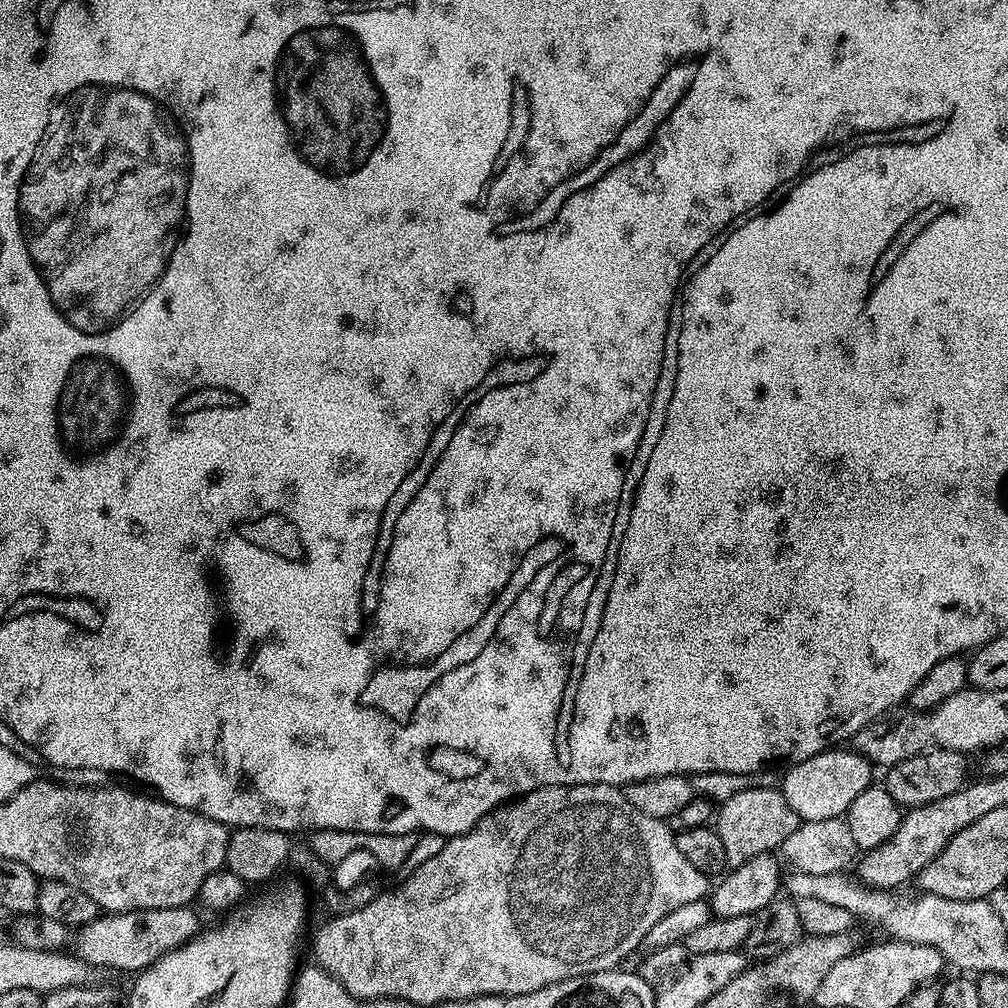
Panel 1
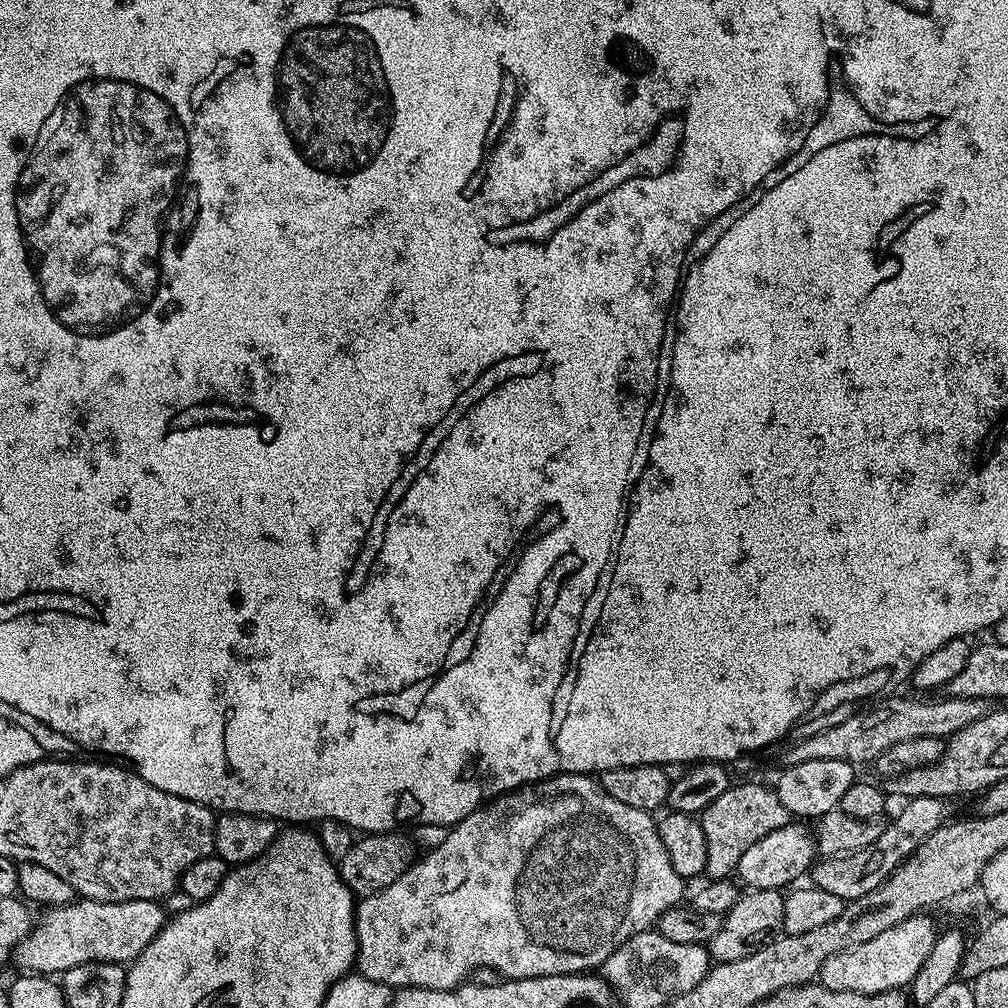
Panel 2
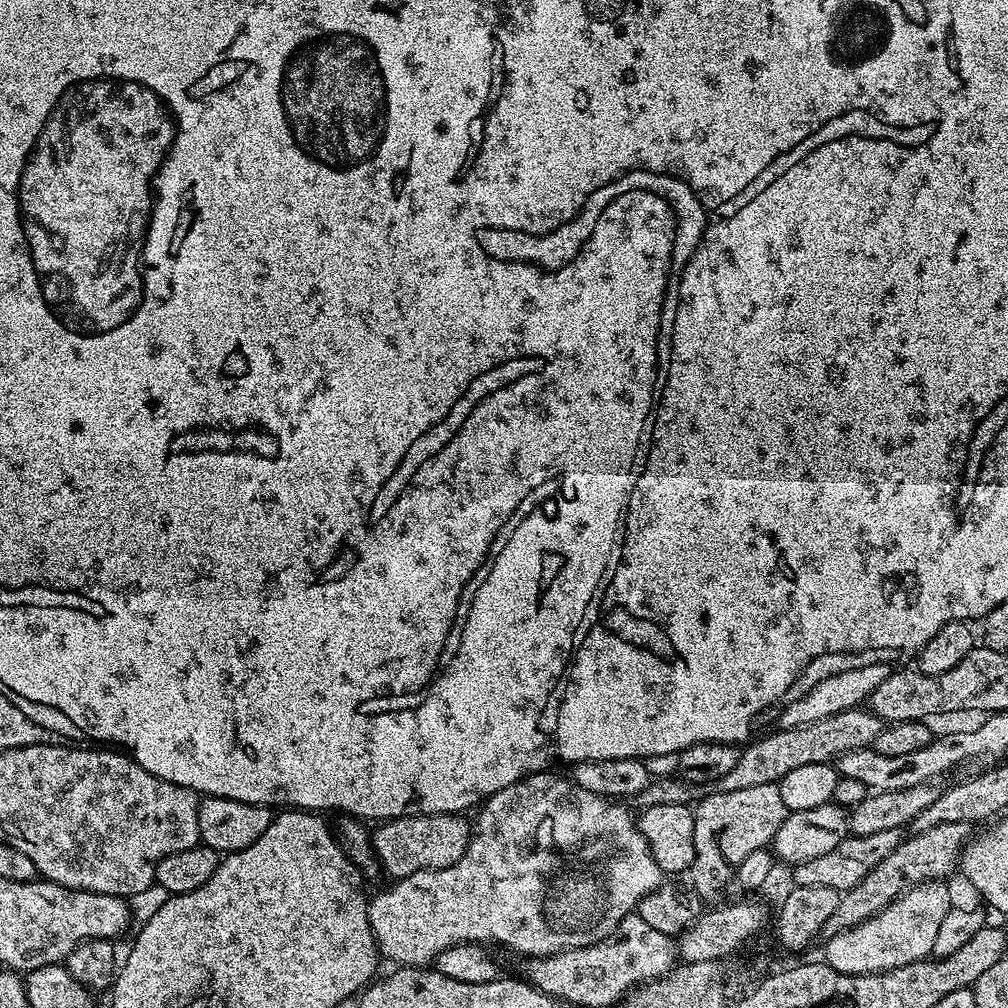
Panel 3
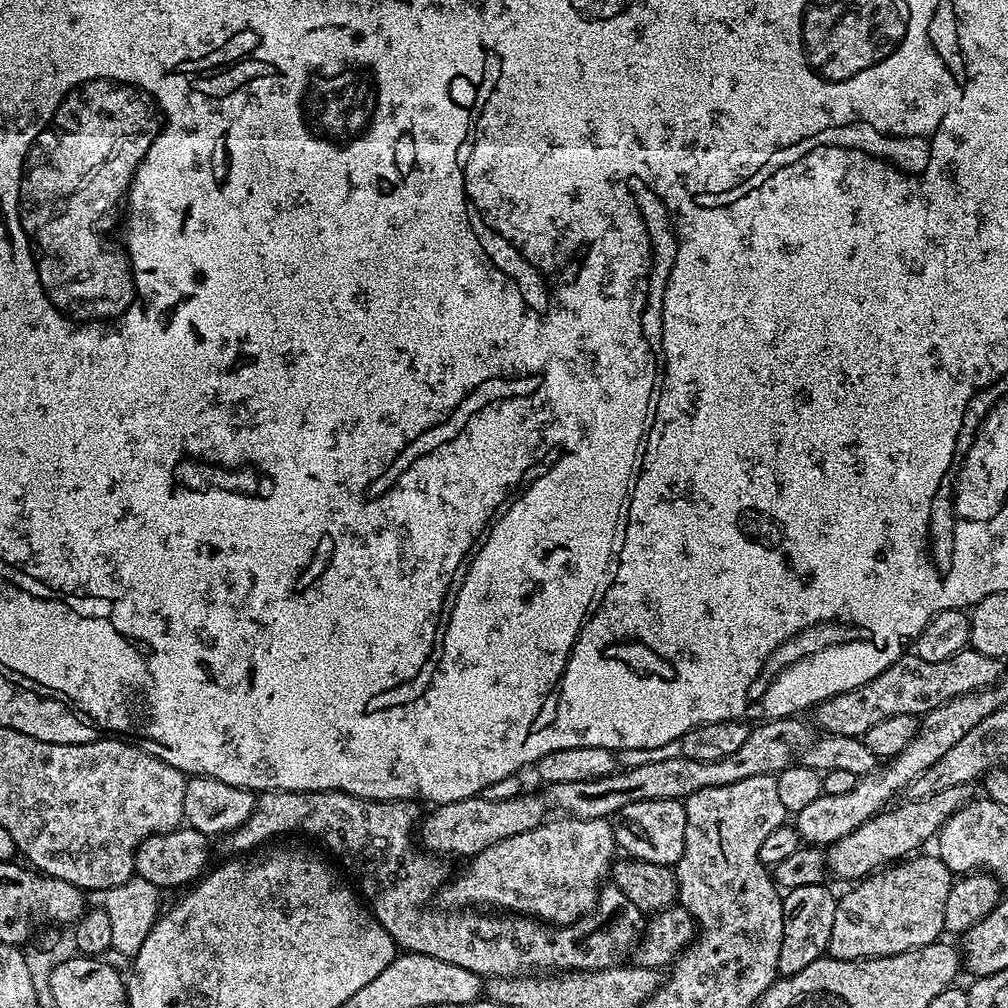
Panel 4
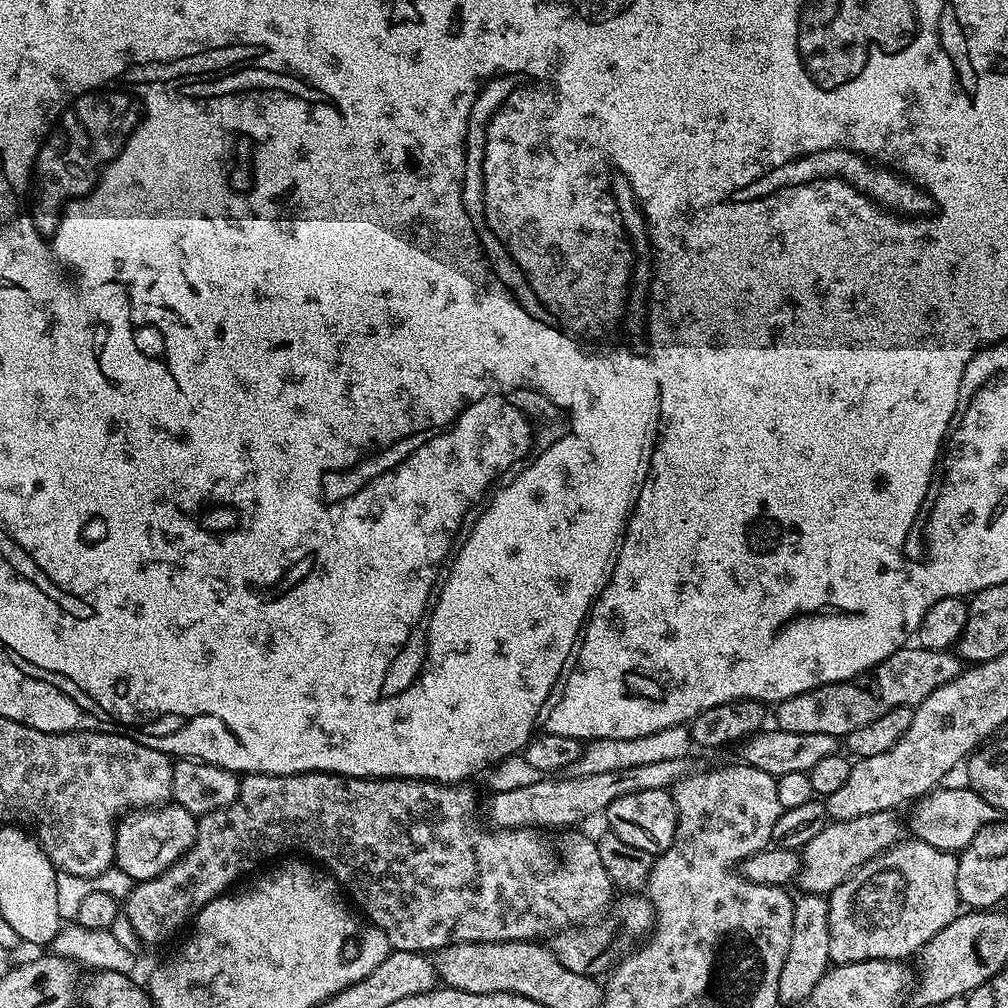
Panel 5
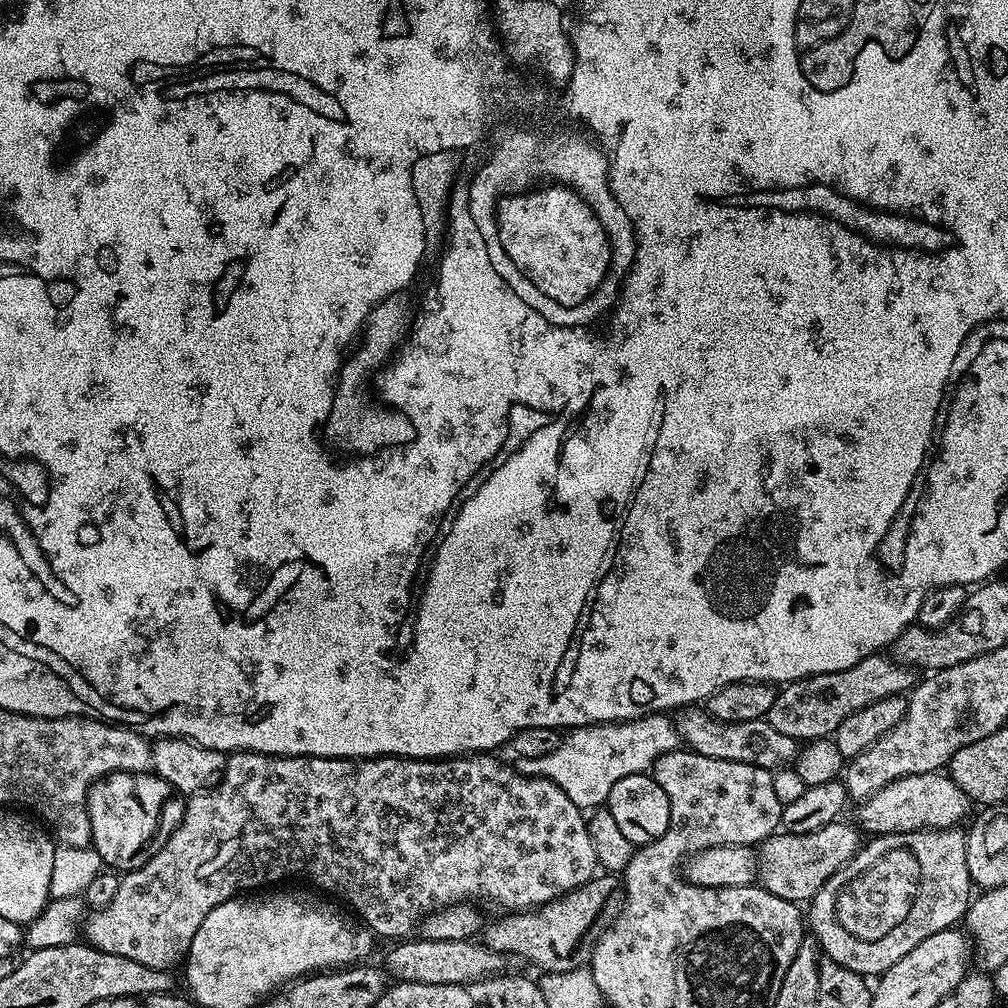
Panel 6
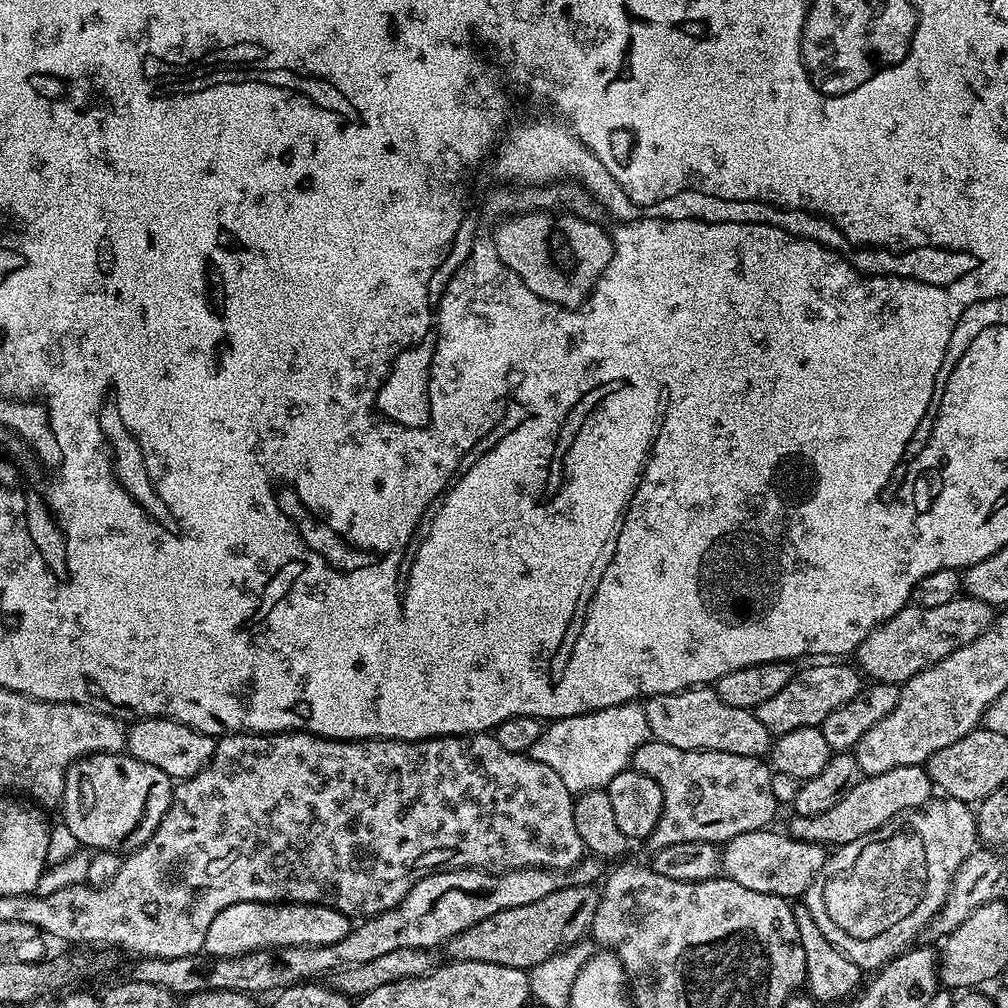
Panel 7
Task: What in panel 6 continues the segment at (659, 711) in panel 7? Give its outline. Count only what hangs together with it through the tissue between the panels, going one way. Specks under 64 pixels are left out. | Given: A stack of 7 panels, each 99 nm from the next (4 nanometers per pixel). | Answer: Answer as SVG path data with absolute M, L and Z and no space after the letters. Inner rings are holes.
M689 706L675 713L676 733L691 751L706 758L722 758L726 762L746 762L750 766L775 770L789 767L795 761L798 741L786 734L778 734L765 718L754 722L726 722L716 720L703 707Z

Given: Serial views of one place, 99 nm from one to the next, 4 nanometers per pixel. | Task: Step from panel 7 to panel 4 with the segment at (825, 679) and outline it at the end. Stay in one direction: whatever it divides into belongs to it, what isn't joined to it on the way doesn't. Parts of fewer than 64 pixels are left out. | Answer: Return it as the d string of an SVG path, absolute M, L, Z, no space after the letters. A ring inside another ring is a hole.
M970 646L954 654L954 658L946 658L946 662L922 662L922 658L915 654L905 654L882 670L878 678L866 682L860 688L834 694L834 698L823 700L811 709L810 720L821 733L863 738L870 726L886 718L894 718L894 714L910 714L920 718L925 712L932 712L954 698L992 687L1000 681L1000 664L997 657L982 654Z

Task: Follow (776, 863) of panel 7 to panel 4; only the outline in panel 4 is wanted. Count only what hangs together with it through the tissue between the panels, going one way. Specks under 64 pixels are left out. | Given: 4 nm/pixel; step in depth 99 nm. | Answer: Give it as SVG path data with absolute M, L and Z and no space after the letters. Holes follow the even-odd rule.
M975 783L962 786L950 786L947 790L938 790L938 794L930 794L918 800L907 799L904 804L897 803L887 810L881 810L862 822L844 838L838 838L826 848L826 868L840 880L859 882L873 872L881 871L913 854L919 853L920 848L928 839L939 833L941 826L948 821L962 806L977 799L978 788Z

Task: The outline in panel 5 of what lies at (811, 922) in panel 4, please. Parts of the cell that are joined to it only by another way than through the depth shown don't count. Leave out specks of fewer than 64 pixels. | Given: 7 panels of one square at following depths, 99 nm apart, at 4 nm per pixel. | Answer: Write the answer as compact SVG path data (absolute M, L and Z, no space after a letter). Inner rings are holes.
M813 892L797 895L792 902L794 926L790 926L790 950L786 950L786 962L782 962L782 974L778 974L778 998L780 1004L794 1006L814 990L818 978L827 974L830 967L830 918L828 897Z

